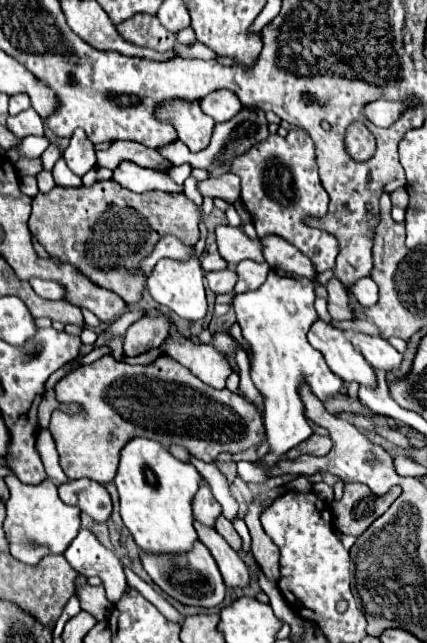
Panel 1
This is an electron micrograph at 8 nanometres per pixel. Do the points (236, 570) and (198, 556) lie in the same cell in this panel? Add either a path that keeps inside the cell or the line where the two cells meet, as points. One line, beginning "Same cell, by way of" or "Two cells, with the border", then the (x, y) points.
Two cells, with the border (198, 540), (207, 547), (215, 558), (227, 589)

